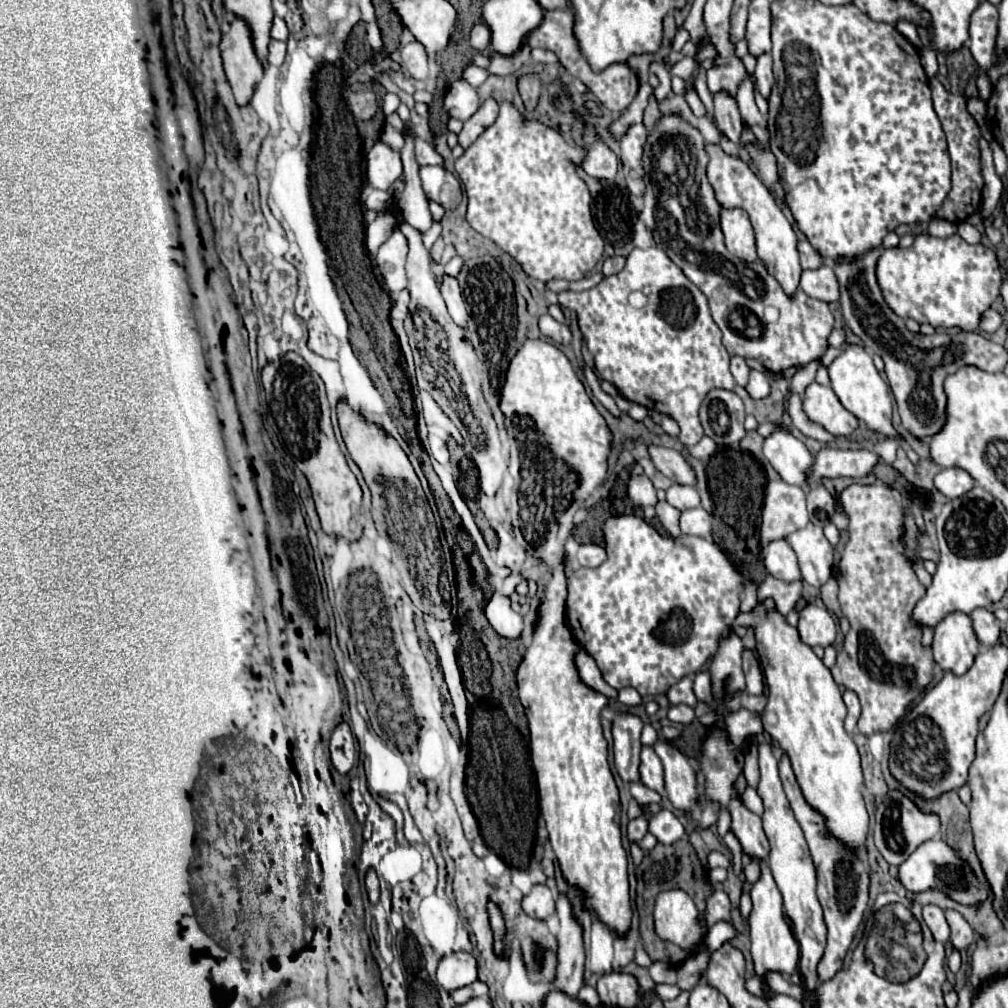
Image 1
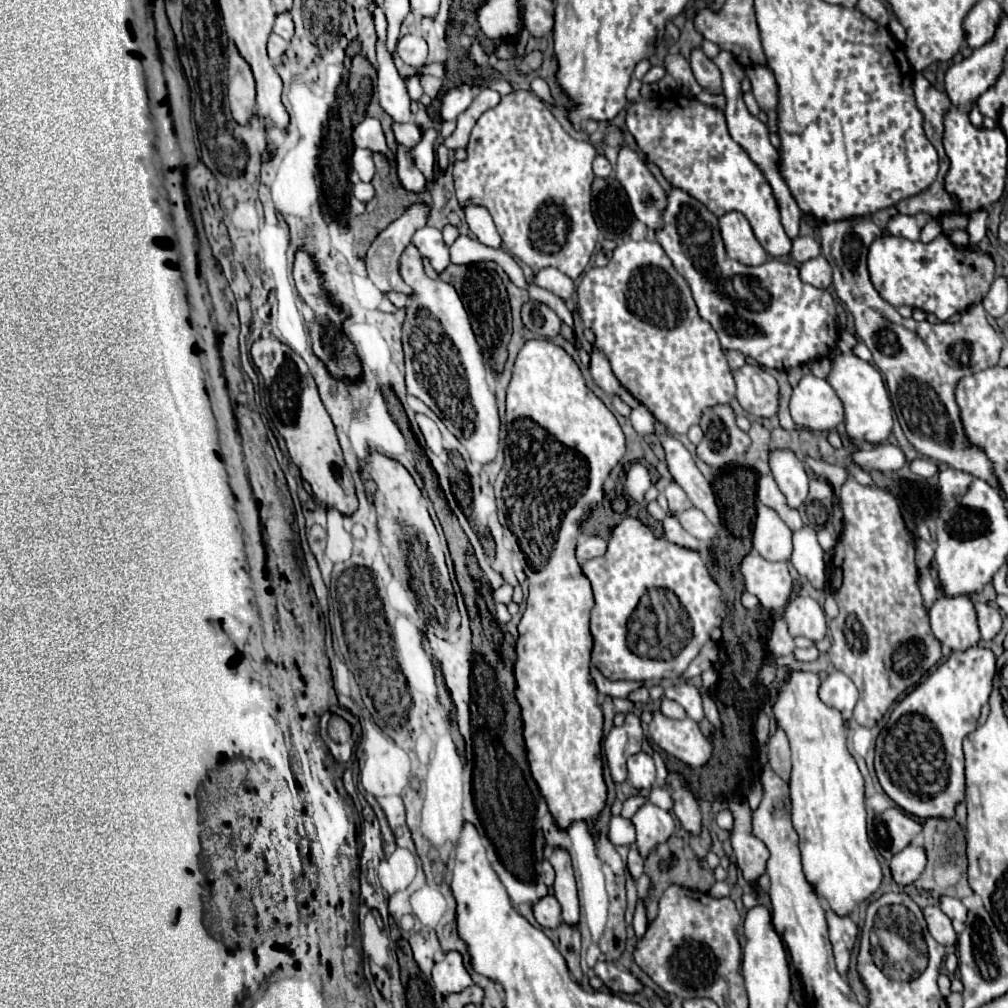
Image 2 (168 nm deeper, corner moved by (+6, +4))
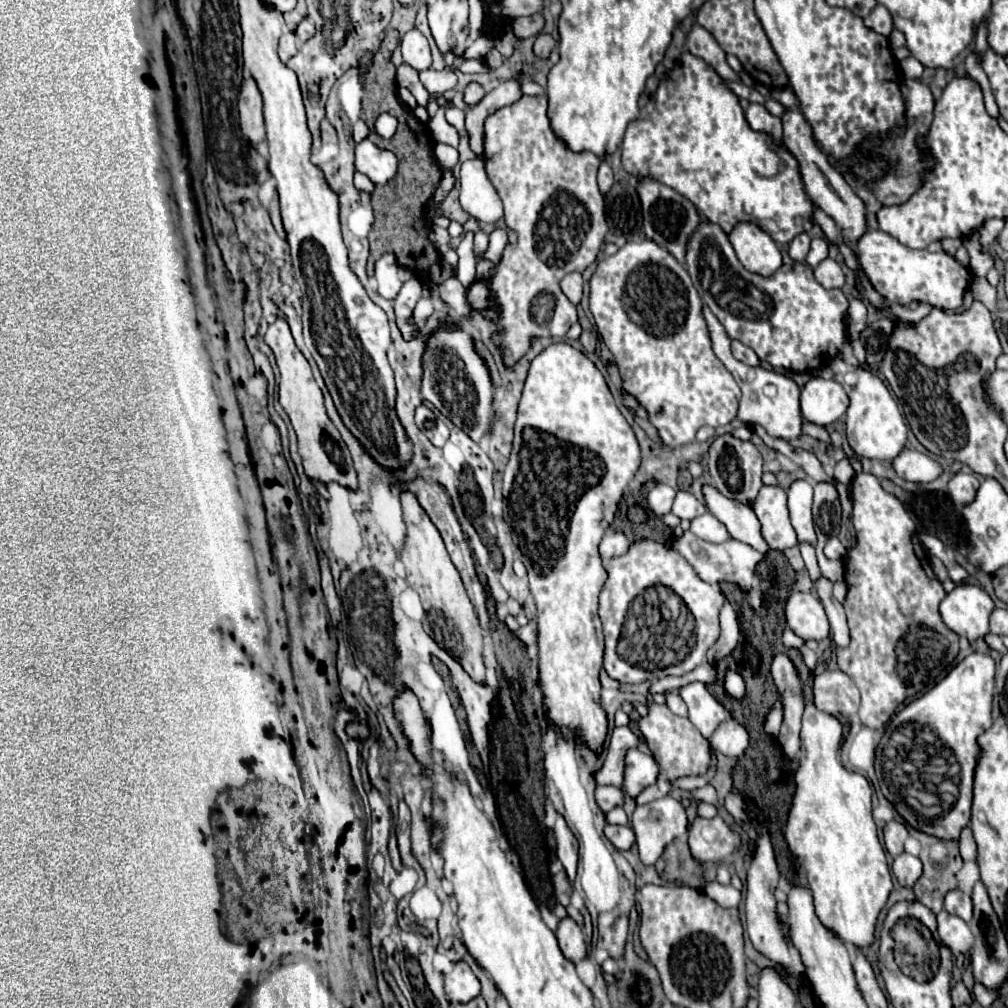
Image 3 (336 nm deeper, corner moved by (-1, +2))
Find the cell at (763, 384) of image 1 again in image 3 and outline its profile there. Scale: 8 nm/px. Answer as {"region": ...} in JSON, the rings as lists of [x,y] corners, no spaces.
{"region":[[[702,304],[702,314],[704,314],[704,320],[706,320],[708,332],[710,332],[714,354],[722,360],[722,364],[728,368],[728,372],[734,376],[736,384],[742,390],[742,398],[740,398],[736,420],[742,422],[742,424],[760,424],[760,426],[766,428],[766,432],[770,436],[782,438],[782,440],[788,440],[788,442],[800,438],[802,436],[804,418],[802,418],[802,412],[800,412],[798,384],[792,378],[784,376],[784,374],[778,374],[778,372],[772,372],[772,370],[764,370],[762,366],[752,368],[752,366],[746,366],[742,362],[738,362],[730,352],[730,338],[724,332],[724,326],[716,320],[716,316],[710,312],[710,308],[706,304]]]}

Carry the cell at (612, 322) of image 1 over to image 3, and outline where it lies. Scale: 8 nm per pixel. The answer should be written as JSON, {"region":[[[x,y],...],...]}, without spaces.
{"region":[[[652,240],[628,242],[616,254],[602,258],[590,278],[590,312],[594,314],[598,334],[616,360],[622,388],[648,412],[648,420],[656,428],[664,448],[676,450],[692,444],[700,426],[718,428],[736,418],[740,388],[712,352],[712,342],[702,316],[702,300],[686,266],[666,248],[660,248]]]}

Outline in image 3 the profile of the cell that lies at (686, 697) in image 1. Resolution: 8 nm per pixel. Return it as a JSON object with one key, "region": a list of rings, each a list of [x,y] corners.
{"region":[[[692,682],[680,690],[680,696],[684,698],[688,706],[688,718],[690,722],[700,730],[704,738],[710,738],[714,730],[730,718],[730,712],[706,690],[702,682]]]}

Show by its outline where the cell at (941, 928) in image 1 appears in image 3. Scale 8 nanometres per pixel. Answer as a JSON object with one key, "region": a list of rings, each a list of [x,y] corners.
{"region":[[[942,910],[938,914],[938,934],[940,940],[952,950],[952,952],[970,952],[972,948],[972,932],[968,928],[968,924],[964,920],[960,920],[960,916],[948,914],[946,910]]]}

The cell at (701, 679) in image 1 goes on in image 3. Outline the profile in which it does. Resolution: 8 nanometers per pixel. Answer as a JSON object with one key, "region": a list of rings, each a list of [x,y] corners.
{"region":[[[726,720],[710,738],[710,748],[730,758],[740,758],[748,748],[748,732],[736,720]]]}

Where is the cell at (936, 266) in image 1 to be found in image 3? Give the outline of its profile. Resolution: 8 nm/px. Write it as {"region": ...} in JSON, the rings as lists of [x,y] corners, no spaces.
{"region":[[[882,230],[864,232],[864,236],[856,242],[856,254],[866,278],[888,304],[898,302],[906,306],[912,300],[918,300],[942,310],[956,310],[962,306],[964,292],[968,290],[972,278],[972,272],[960,266],[950,254],[912,250]]]}

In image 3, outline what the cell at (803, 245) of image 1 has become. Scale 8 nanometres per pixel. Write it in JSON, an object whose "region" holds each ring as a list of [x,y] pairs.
{"region":[[[812,238],[812,244],[810,244],[810,252],[808,252],[806,262],[812,268],[816,268],[824,258],[828,258],[828,242],[824,238]]]}

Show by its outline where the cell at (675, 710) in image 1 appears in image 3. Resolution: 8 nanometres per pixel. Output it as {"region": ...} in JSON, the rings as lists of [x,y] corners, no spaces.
{"region":[[[668,692],[668,694],[666,694],[666,704],[668,704],[668,708],[670,708],[674,714],[678,714],[678,716],[686,716],[686,714],[688,714],[686,704],[684,704],[684,700],[682,700],[682,696],[680,696],[678,692]]]}

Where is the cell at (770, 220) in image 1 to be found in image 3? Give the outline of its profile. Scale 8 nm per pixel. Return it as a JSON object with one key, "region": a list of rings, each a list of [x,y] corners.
{"region":[[[688,50],[658,84],[650,102],[640,110],[638,120],[630,122],[622,142],[622,166],[638,180],[652,178],[674,188],[688,198],[706,220],[718,224],[726,234],[744,220],[758,224],[774,242],[788,244],[800,232],[810,232],[814,226],[814,202],[804,190],[798,160],[782,142],[776,144],[766,132],[754,132],[748,128],[738,96],[710,64],[692,56]]]}

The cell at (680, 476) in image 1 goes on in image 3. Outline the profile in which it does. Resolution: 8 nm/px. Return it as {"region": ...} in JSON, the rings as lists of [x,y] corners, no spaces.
{"region":[[[704,486],[708,510],[728,528],[734,540],[750,544],[754,550],[766,554],[770,548],[760,532],[760,520],[750,506],[744,506],[736,500],[722,496],[714,486]]]}

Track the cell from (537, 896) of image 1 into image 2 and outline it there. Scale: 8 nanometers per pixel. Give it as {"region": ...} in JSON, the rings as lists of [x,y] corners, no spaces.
{"region":[[[553,894],[539,898],[539,902],[533,906],[533,914],[543,928],[557,928],[561,922],[561,906]]]}

